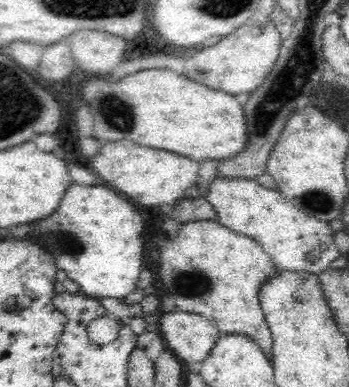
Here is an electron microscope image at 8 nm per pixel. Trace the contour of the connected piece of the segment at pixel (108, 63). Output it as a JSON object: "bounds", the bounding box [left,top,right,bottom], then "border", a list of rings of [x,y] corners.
{"bounds":[69,30,125,74],"border":[[[79,30],[69,36],[69,44],[79,68],[89,74],[111,72],[125,54],[125,40],[103,30]]]}

